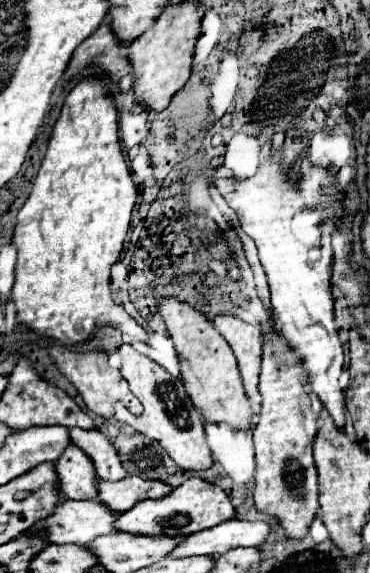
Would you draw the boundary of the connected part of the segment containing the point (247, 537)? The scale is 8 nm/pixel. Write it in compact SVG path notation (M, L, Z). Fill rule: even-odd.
M229 519L223 521L221 525L197 531L177 549L173 549L171 557L193 557L193 555L221 555L227 553L229 549L235 547L259 547L269 535L269 525L261 521L239 521L239 519Z

